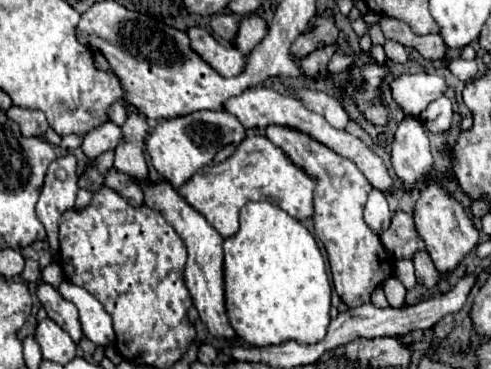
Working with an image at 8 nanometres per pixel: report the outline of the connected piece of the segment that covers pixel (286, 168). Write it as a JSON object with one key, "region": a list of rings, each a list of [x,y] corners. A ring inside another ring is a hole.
{"region":[[[253,134],[247,136],[225,162],[203,166],[179,188],[179,194],[201,212],[223,238],[229,238],[239,230],[239,210],[249,200],[269,200],[299,222],[311,218],[315,186],[315,178],[311,178],[301,166],[295,166],[279,146],[263,134]]]}

